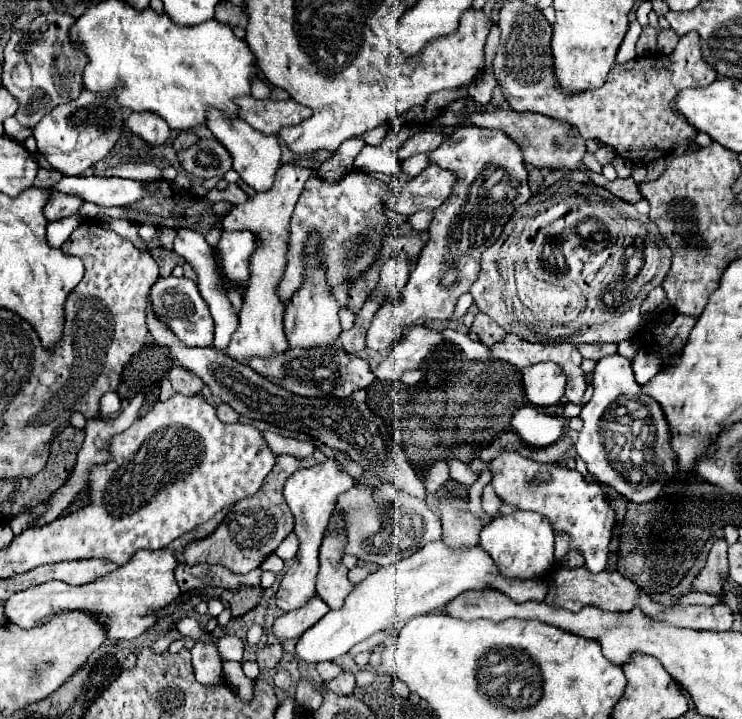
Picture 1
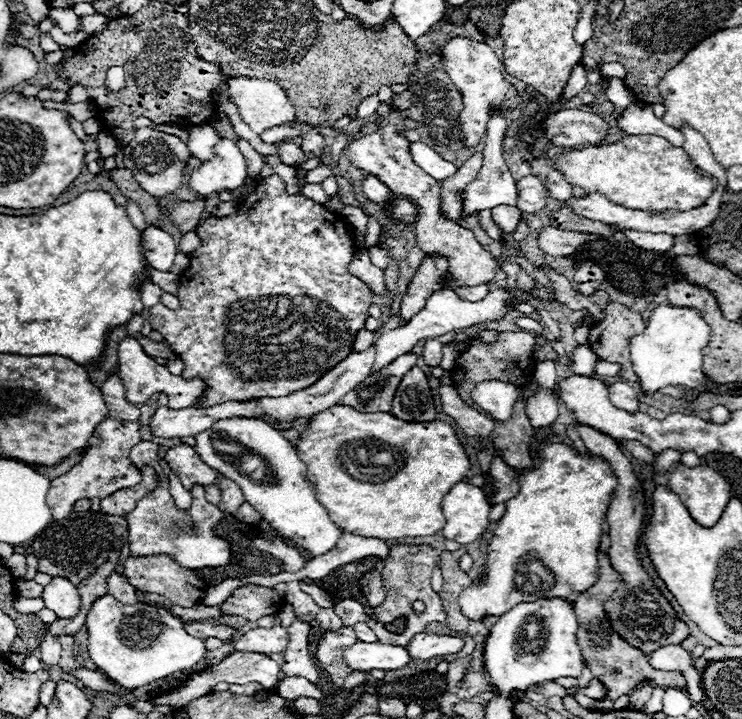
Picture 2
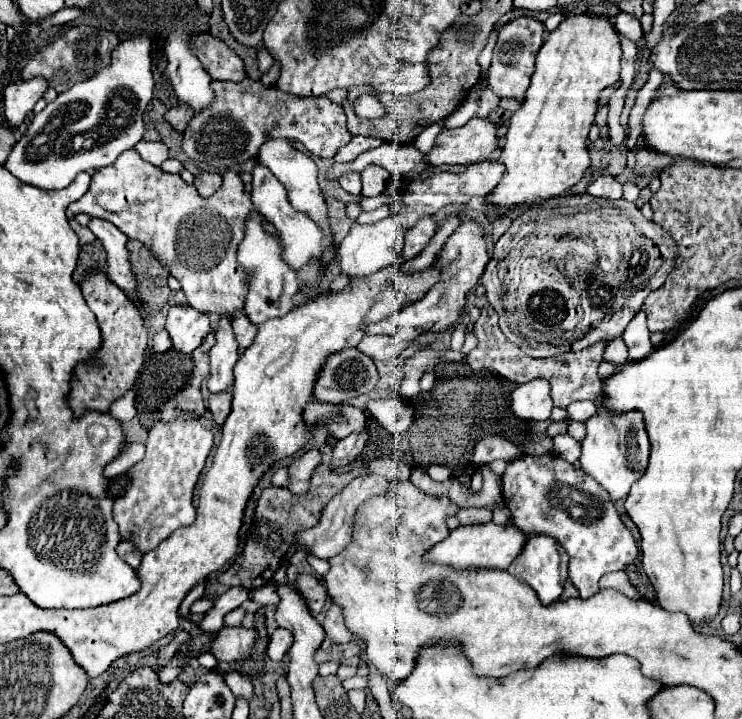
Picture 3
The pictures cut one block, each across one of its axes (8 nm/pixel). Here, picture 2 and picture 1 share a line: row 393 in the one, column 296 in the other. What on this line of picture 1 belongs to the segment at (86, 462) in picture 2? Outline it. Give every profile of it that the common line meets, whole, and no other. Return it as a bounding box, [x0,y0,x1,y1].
[236,100,312,134]

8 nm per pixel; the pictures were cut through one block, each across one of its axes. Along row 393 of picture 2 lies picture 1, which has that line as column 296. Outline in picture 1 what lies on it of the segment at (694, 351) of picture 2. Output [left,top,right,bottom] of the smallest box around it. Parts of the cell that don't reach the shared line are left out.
[296,540,548,664]

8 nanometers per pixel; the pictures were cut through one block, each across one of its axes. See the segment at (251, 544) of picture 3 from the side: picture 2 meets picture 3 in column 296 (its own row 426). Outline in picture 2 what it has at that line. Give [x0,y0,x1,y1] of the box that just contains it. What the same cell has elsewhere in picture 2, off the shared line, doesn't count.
[492,402,534,470]

